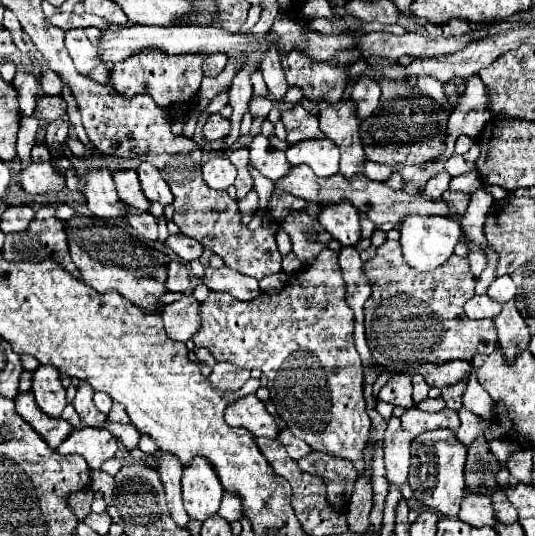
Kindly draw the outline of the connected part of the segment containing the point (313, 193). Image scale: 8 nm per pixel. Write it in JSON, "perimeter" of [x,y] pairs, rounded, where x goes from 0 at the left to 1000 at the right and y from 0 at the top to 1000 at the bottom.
{"perimeter":[[[548,310],[540,317],[540,325],[525,336],[514,340],[514,354],[521,358],[540,358],[551,362],[555,369],[566,373],[581,373],[581,377],[600,377],[600,381],[630,381],[637,373],[652,373],[671,396],[682,396],[686,407],[693,407],[693,414],[701,422],[712,418],[750,418],[757,410],[757,403],[768,399],[791,399],[791,403],[843,403],[843,392],[836,381],[828,381],[824,369],[802,369],[787,358],[779,362],[761,362],[753,354],[735,354],[727,347],[720,347],[716,340],[697,340],[690,332],[682,332],[679,325],[667,325],[664,332],[645,332],[637,325],[622,325],[619,332],[593,332],[589,325],[581,325],[581,313],[574,310]]]}

